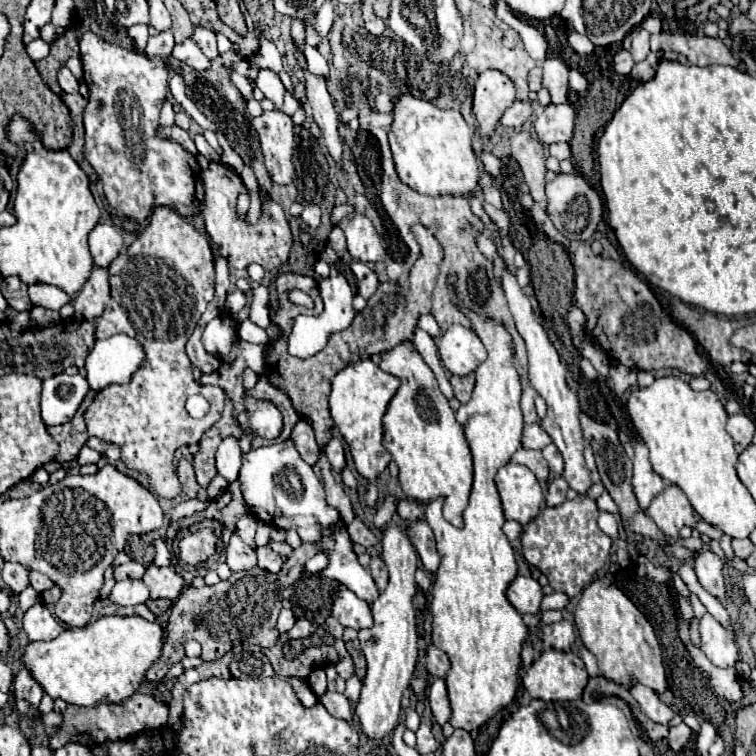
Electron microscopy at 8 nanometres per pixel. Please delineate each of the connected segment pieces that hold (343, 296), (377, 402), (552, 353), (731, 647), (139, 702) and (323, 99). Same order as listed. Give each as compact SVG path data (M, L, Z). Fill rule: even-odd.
M343 274L321 280L321 296L323 296L323 302L325 302L325 310L323 310L321 316L297 316L293 320L293 328L291 328L291 334L287 338L287 350L289 350L291 356L297 356L297 358L315 356L319 350L325 348L327 338L333 332L345 330L353 322L353 316L355 316L355 310L351 306L353 290L351 290L351 286L349 286L349 282L345 280Z
M373 358L361 360L357 364L347 366L345 370L337 372L333 378L333 388L329 396L329 408L335 426L343 434L345 442L349 444L351 456L355 460L357 471L367 482L367 492L365 492L365 502L369 506L377 504L377 486L375 480L377 476L387 468L391 462L389 452L383 448L383 424L381 418L387 410L389 400L397 392L399 380L379 368L379 364Z
M507 264L503 268L503 290L505 290L505 298L509 302L509 310L513 314L513 320L517 324L517 330L521 334L521 338L527 344L527 354L529 354L529 380L533 384L533 388L545 398L547 402L547 416L541 422L541 426L545 428L545 432L553 438L553 444L559 448L559 452L563 454L565 460L565 470L563 470L563 478L569 482L569 486L579 492L579 494L587 494L589 486L591 486L591 478L589 478L589 470L585 468L585 460L583 460L583 434L579 428L579 400L577 396L569 390L567 382L565 382L565 366L559 362L559 354L553 348L553 344L547 338L545 328L541 326L541 322L537 320L537 312L533 302L523 294L517 278L507 270Z
M705 614L701 618L699 634L701 634L701 650L717 668L733 666L739 660L739 650L733 638L711 614Z
M135 692L129 700L125 700L121 704L103 702L93 708L67 704L61 726L49 736L49 748L57 750L57 748L65 746L67 742L79 742L79 744L89 746L89 744L101 744L105 740L125 740L143 730L165 726L167 716L169 716L169 706L165 702L159 702L151 694L141 694L141 692Z
M301 64L295 66L295 74L303 82L303 86L305 86L307 104L313 110L313 120L315 120L315 124L321 130L323 142L325 142L331 158L335 160L335 164L341 164L343 144L341 144L341 138L339 138L339 132L337 132L339 116L337 116L337 112L333 108L333 100L331 100L327 88L325 88L325 78L313 76Z

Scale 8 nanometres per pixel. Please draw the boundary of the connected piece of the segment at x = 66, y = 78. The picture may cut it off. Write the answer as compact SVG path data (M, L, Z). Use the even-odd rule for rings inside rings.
M61 68L59 70L59 86L65 90L65 92L71 92L71 94L75 94L75 92L79 92L79 82L77 82L77 78L69 72L69 68Z

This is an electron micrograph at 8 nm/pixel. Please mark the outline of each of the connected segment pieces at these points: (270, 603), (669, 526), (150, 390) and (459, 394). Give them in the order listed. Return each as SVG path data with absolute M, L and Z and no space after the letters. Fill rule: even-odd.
M325 532L319 544L301 544L297 550L293 550L293 554L285 560L281 572L277 574L265 572L261 568L253 568L249 572L233 572L229 580L219 582L215 586L185 588L171 608L163 654L149 668L145 680L161 682L167 670L185 658L183 646L187 640L197 640L203 646L201 656L207 662L221 658L231 650L231 646L237 644L257 644L263 648L271 648L279 638L279 632L275 630L275 622L281 610L281 592L299 580L305 560L309 560L317 552L331 550L331 546L333 540L329 538L329 532Z
M669 484L661 494L657 494L651 504L649 504L649 516L653 518L653 522L657 524L657 528L671 538L677 538L679 530L683 526L695 526L701 534L707 534L713 540L719 540L721 532L715 530L713 526L709 526L707 522L695 522L693 518L693 508L685 496L685 492L681 492L681 488L677 488L675 484Z
M157 206L141 236L125 254L111 262L111 302L95 328L97 338L113 334L135 338L145 352L145 360L128 384L111 384L95 394L93 404L85 410L89 436L117 444L127 468L147 474L151 490L167 500L181 494L181 484L173 470L175 450L199 442L223 412L223 390L199 386L185 352L185 342L213 300L213 278L209 240L173 208ZM193 394L201 394L209 402L209 412L203 418L191 418L185 410L185 402Z
M469 374L469 376L451 376L451 386L453 386L453 392L455 392L455 398L465 404L469 398L471 398L471 392L473 392L473 386L475 386L475 374Z

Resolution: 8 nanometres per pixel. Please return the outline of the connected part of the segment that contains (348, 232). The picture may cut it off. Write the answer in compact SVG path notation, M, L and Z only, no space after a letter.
M353 214L353 218L345 224L345 236L347 250L355 260L385 262L387 252L381 248L381 238L367 216Z

